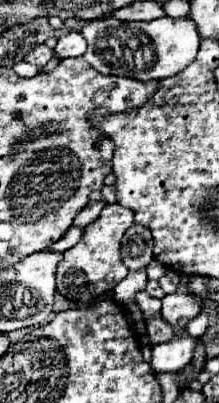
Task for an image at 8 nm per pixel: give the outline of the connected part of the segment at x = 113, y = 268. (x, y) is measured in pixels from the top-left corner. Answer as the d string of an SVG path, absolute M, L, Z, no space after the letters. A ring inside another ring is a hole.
M108 204L96 222L86 226L84 236L80 242L64 252L64 260L58 264L56 280L58 280L58 292L80 304L88 304L90 300L98 298L100 294L112 290L122 278L126 278L128 270L122 264L120 258L120 242L126 232L126 228L134 224L134 214L120 204Z

